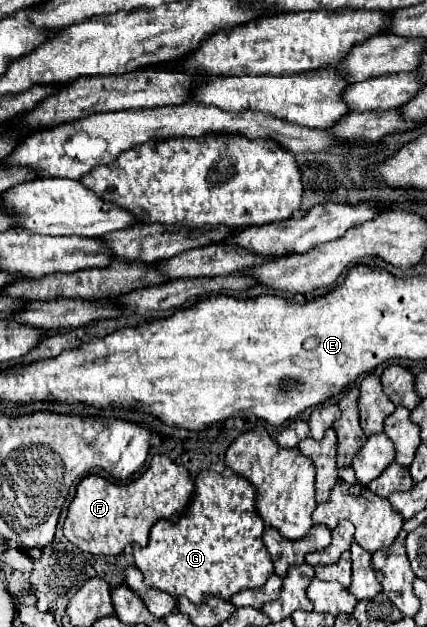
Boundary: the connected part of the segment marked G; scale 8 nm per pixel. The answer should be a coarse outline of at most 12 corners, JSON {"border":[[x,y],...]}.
{"border":[[201,471],[179,521],[133,549],[149,587],[199,605],[273,573],[255,487]]}

